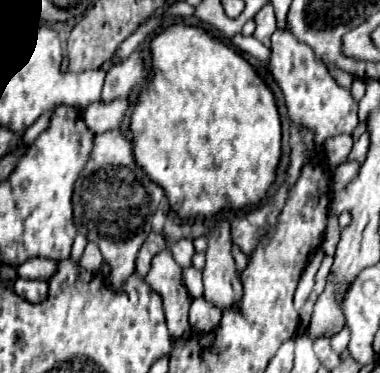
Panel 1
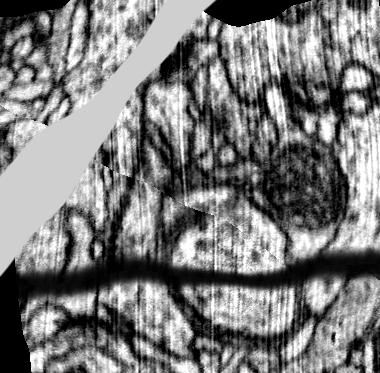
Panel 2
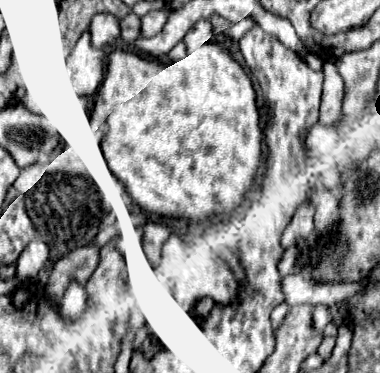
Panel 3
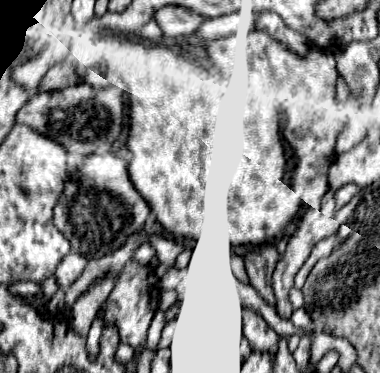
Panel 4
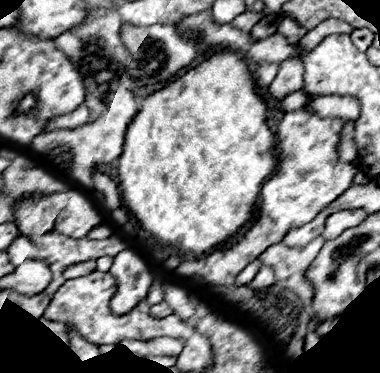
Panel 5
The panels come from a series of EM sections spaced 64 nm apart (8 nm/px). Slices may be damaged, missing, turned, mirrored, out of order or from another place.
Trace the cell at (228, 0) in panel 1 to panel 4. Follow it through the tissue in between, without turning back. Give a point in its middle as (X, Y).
(118, 1)

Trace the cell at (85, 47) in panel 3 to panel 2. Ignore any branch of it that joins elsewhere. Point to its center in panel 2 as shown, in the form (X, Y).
(320, 286)

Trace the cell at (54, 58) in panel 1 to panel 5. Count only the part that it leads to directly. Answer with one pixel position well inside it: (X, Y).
(55, 5)

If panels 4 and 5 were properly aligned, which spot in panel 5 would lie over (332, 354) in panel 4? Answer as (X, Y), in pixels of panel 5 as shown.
(185, 341)

